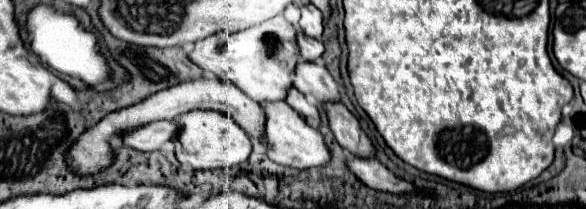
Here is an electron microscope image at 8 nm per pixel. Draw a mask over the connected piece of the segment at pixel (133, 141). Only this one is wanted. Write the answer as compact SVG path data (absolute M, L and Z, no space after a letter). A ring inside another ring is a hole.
M152 121L148 125L142 125L140 129L132 129L132 133L124 133L122 143L138 151L156 151L172 137L174 137L172 121Z

